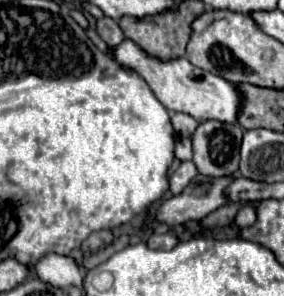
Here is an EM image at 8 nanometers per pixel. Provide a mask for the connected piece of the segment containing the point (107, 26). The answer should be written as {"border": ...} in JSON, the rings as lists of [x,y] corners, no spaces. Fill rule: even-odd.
{"border":[[[100,18],[96,24],[96,30],[110,48],[116,48],[124,40],[124,32],[120,30],[118,22],[114,22],[112,18]]]}

